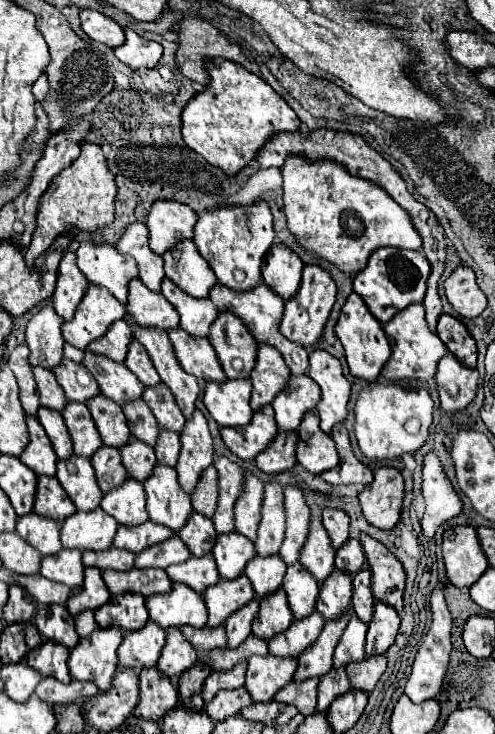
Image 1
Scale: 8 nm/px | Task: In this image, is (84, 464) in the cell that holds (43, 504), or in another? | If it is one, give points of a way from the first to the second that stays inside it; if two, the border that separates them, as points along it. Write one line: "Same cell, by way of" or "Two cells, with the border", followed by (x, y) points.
Two cells, with the border (55, 476), (62, 485), (62, 488), (66, 490), (67, 495), (77, 510)

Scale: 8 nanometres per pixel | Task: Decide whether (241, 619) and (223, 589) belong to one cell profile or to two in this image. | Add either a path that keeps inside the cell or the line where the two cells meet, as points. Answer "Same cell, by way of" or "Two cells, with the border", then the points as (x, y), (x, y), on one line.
Two cells, with the border (224, 625), (224, 622), (236, 610), (249, 604), (256, 598)

